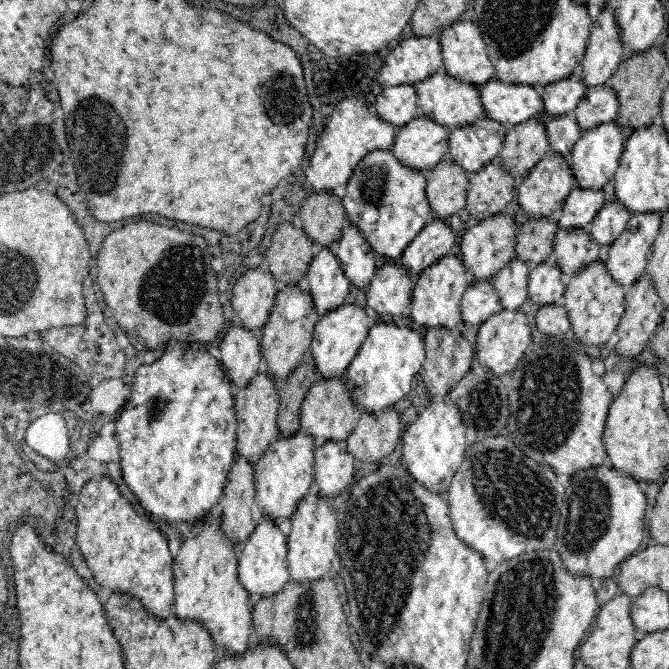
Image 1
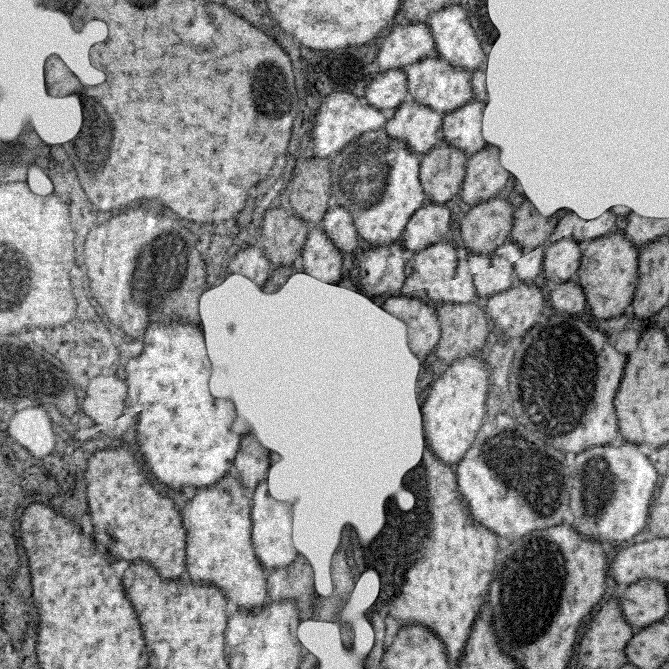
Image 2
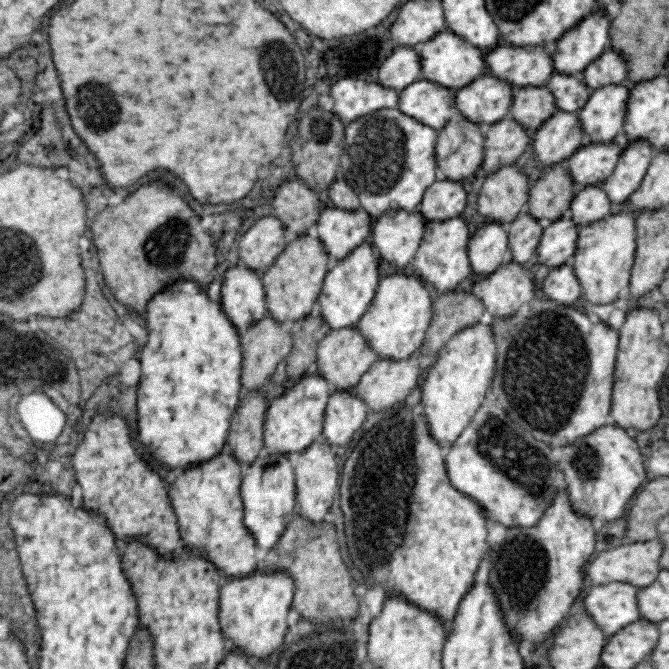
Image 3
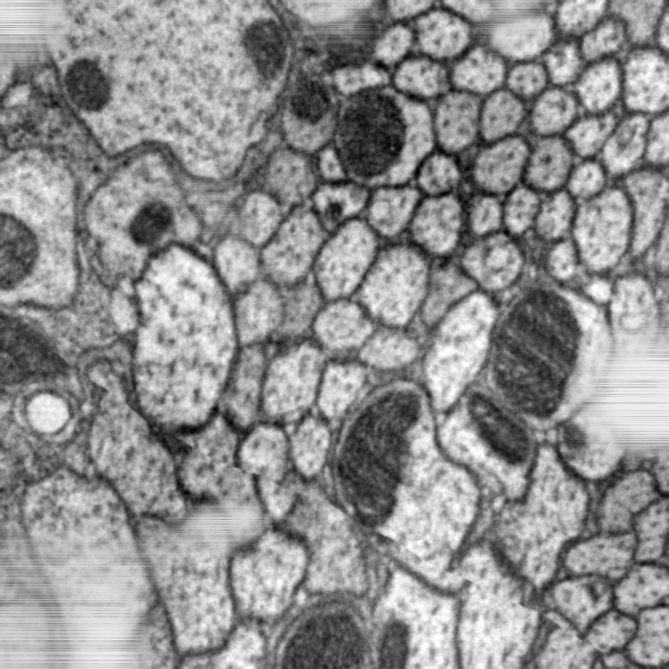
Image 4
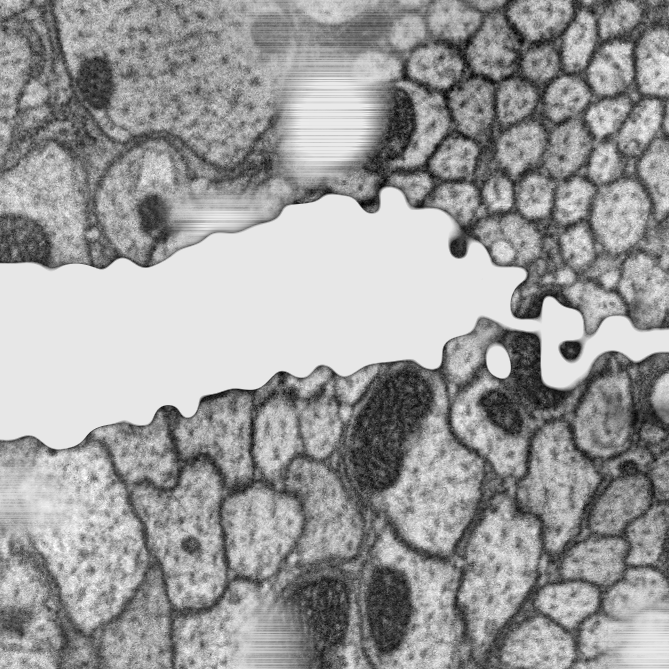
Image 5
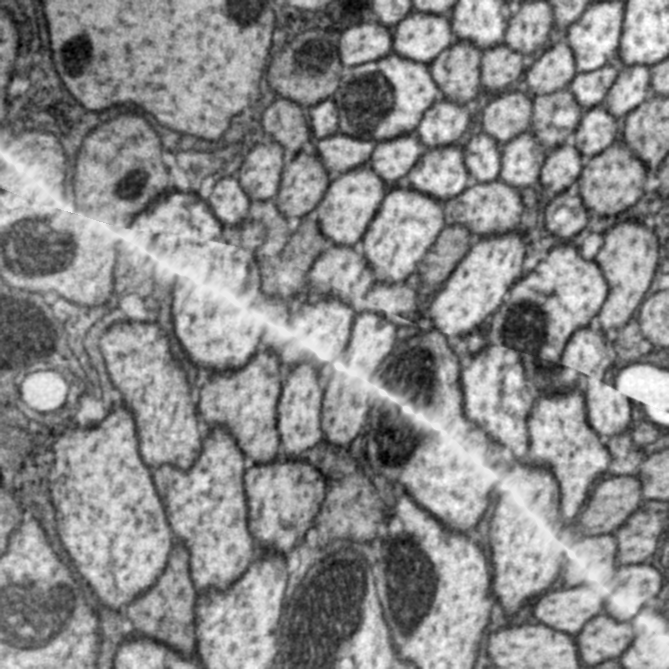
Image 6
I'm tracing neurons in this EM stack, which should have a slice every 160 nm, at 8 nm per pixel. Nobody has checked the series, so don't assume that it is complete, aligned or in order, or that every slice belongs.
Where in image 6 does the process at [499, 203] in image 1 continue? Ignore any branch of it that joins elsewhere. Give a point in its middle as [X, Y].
[499, 66]

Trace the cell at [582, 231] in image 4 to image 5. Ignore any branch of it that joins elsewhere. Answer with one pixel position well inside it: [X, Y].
[618, 216]

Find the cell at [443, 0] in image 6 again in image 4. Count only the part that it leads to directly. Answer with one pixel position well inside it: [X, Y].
[441, 35]

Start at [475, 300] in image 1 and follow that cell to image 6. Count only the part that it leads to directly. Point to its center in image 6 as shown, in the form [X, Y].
[482, 158]

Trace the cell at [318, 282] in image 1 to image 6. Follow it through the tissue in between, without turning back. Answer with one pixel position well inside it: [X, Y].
[339, 154]

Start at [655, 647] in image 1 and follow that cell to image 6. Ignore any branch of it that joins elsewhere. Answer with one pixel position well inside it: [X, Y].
[603, 638]

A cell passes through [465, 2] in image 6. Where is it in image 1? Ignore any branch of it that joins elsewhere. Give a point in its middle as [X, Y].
[472, 148]

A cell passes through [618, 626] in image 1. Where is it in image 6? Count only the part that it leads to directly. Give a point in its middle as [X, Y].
[535, 654]

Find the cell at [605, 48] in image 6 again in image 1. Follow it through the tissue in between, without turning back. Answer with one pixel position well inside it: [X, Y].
[595, 159]

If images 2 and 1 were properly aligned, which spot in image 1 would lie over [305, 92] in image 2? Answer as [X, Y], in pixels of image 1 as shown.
[315, 87]

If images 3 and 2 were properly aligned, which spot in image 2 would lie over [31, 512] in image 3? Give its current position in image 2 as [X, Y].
[41, 507]

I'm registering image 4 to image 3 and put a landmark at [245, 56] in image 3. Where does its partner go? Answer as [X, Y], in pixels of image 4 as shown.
[236, 50]

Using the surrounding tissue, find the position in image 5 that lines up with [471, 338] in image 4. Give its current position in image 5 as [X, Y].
[480, 344]

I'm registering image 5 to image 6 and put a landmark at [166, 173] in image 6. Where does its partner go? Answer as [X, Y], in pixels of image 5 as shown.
[186, 182]

